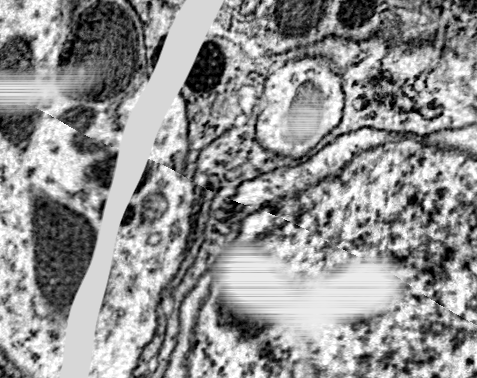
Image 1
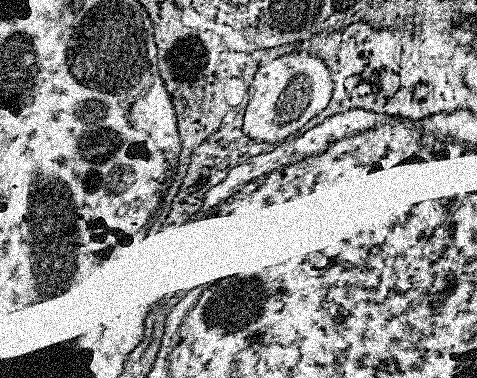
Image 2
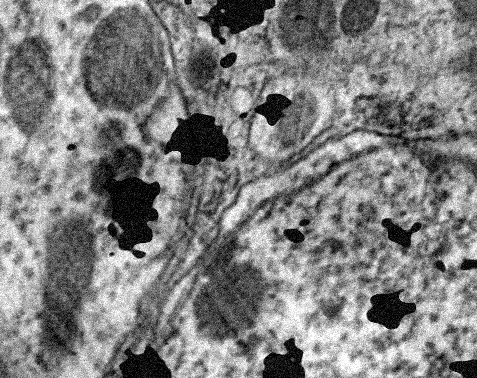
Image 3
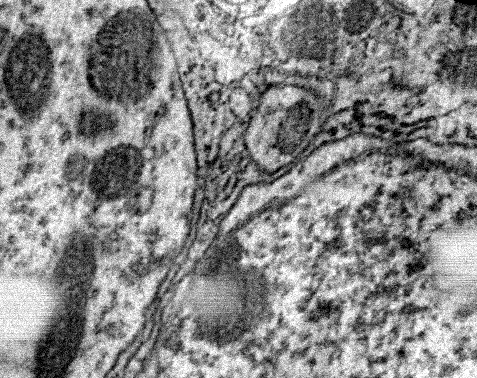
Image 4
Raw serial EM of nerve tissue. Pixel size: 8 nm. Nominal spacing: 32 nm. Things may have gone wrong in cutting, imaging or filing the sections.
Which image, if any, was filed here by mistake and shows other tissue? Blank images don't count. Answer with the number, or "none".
none

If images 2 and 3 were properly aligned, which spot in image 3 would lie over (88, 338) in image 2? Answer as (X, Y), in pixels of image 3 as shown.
(81, 315)

